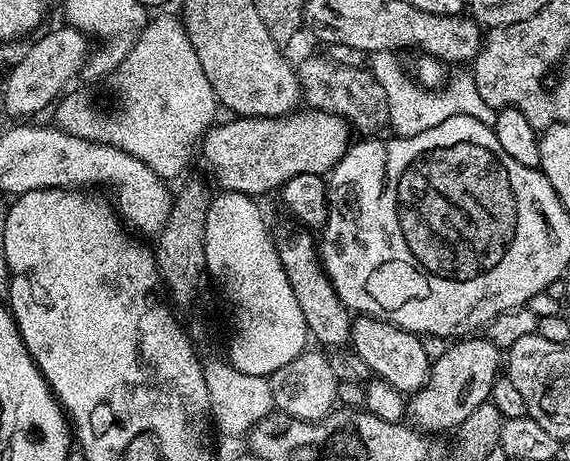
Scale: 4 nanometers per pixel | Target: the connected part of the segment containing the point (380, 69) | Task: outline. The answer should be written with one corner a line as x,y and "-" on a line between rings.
391,50
370,52
367,59
371,71
387,96
389,127
396,138
409,138
442,124
451,116
468,115
484,124
492,126
496,110
487,105
476,88
470,74
453,76
442,86
442,89
430,89
419,84
411,75
407,75
401,57

